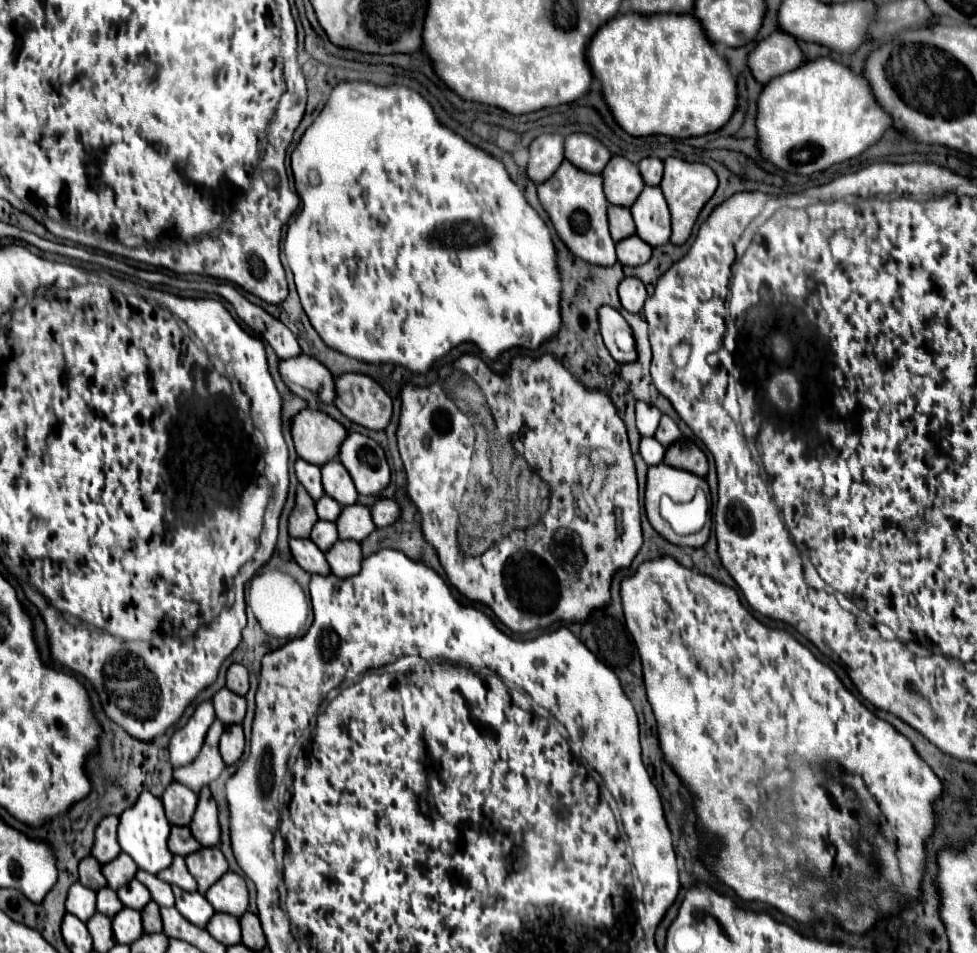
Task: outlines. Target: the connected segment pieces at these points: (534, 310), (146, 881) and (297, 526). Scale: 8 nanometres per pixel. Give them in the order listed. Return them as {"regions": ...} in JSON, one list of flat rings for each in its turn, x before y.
{"regions":[[[338,82,326,106,294,148,292,172,296,192,302,198,302,212,288,224,284,254,293,272,302,308,328,348,336,348,336,352,344,352,344,356,368,364,392,362,416,374,428,374,434,362,464,342,474,344,494,362,512,348,536,350,542,342,556,336,556,328,560,328,560,268,556,268,556,248,548,226,508,176,504,162,484,148,470,144,452,128,440,124,430,102,414,88,402,84,380,86,374,82]],[[144,870,136,872,136,878,150,890,152,900,158,902,158,906,174,906,174,894,168,882,162,882,160,878,156,878,154,874,148,874]],[[298,488,298,492,296,492,296,506,294,506,290,522,288,522,290,536,294,536,294,538,308,538,310,532,312,532,312,526,316,522,318,522,316,502,312,500,312,496,308,496,308,492,304,492,304,488]]]}

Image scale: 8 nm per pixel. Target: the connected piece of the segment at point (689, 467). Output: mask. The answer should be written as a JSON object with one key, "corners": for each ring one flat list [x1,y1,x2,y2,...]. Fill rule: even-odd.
{"corners":[[688,438,676,440,676,444,672,444,666,450,664,464,672,466,672,468,686,470,686,472,692,472,696,476,706,476,706,472,708,472,708,458,706,458,706,454]]}

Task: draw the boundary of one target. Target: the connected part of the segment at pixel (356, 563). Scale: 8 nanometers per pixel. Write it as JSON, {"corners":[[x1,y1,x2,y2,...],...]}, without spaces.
{"corners":[[338,540,328,552,326,552,326,560,332,568,332,574,346,578,346,576,354,576,356,572,360,572,360,564,362,564,362,548,356,540]]}

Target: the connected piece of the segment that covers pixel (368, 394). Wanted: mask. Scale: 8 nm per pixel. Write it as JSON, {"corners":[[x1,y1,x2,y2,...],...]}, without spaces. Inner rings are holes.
{"corners":[[366,374,336,378,336,406,348,420,370,430,384,430,392,420,392,398]]}

